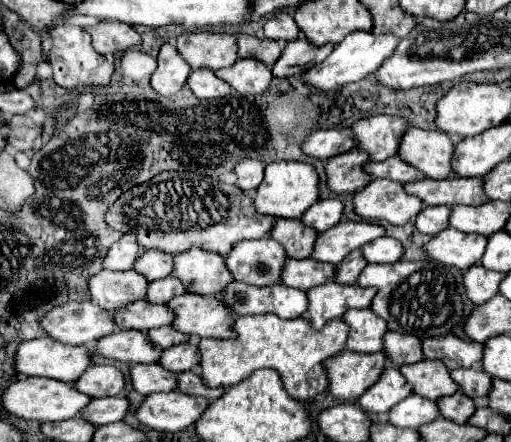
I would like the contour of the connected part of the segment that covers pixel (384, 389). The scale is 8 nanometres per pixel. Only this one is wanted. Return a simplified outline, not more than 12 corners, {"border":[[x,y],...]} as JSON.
{"border":[[395,366],[357,400],[365,412],[387,412],[411,396]]}

